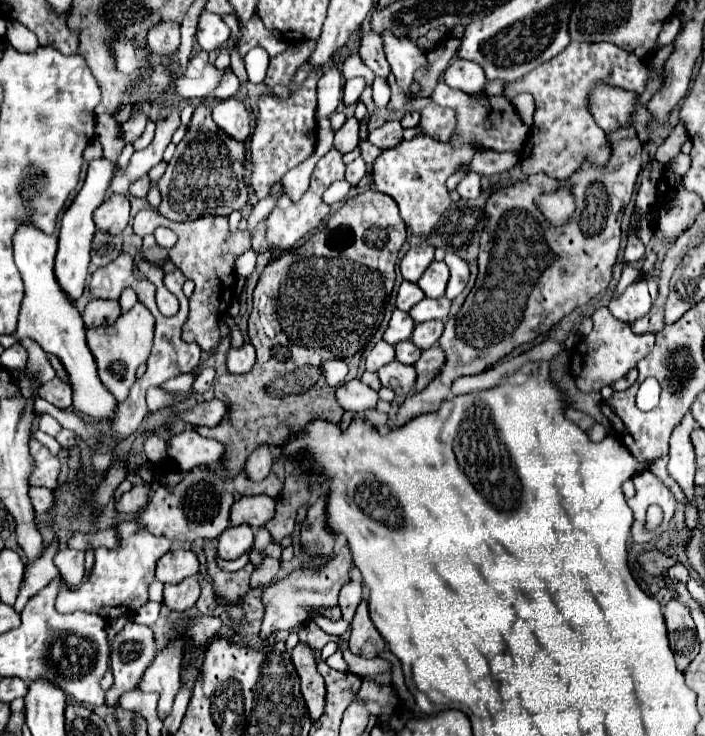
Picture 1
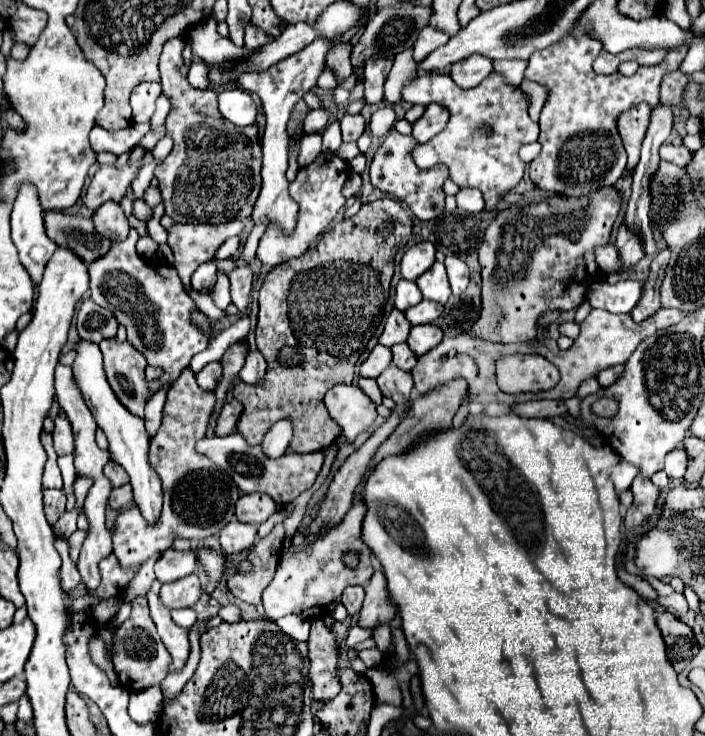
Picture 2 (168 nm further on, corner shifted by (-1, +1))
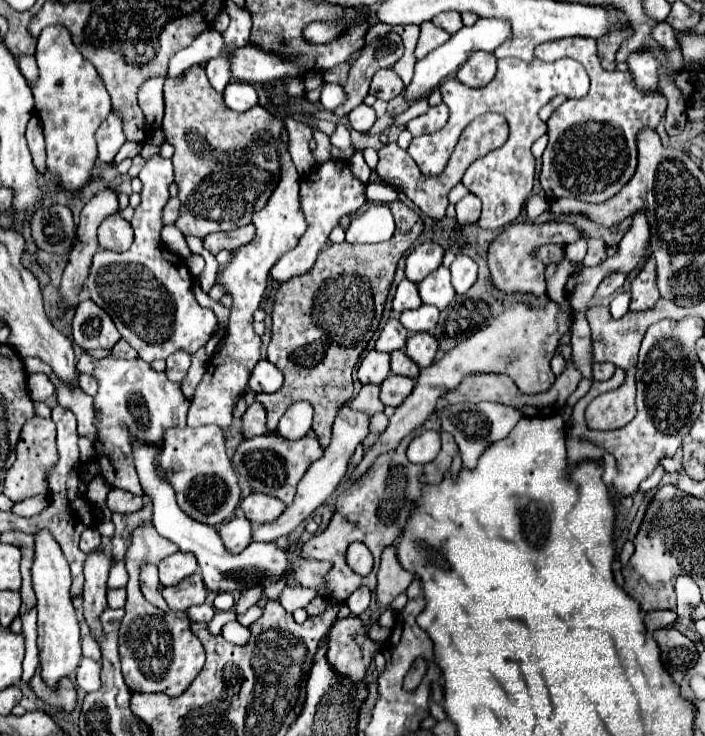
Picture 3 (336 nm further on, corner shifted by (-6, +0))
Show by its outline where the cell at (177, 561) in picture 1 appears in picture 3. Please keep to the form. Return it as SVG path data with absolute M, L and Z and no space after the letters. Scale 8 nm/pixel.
M176 552L176 554L164 558L164 560L158 564L160 582L162 582L164 586L178 584L178 582L184 580L186 576L194 574L196 568L198 568L196 556L192 556L192 554L188 554L188 552Z

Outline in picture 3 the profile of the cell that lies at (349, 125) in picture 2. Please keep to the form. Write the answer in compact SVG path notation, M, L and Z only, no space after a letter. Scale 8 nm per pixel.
M360 104L358 108L354 108L354 110L348 114L348 118L350 118L350 126L352 126L354 130L358 130L358 132L368 132L370 126L374 124L374 120L376 120L376 114L374 114L374 110L372 110L370 106Z

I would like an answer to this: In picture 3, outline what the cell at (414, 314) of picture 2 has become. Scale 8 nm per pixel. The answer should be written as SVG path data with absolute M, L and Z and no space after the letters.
M422 304L420 308L416 310L406 310L402 312L400 316L400 322L404 324L404 328L408 332L432 332L432 328L436 326L438 322L438 314L440 310L430 306L430 304Z

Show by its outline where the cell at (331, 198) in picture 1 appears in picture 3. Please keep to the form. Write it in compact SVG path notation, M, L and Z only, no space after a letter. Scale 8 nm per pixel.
M376 182L376 184L366 184L364 196L370 202L393 202L398 198L398 192L382 182Z

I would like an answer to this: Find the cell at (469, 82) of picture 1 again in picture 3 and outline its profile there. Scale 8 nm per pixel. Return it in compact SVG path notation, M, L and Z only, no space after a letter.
M474 52L458 70L458 80L466 86L486 86L496 74L496 58L488 52Z

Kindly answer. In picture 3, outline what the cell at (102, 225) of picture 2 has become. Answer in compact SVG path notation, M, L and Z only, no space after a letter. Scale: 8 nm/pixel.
M120 214L108 216L98 228L98 242L100 242L100 246L104 246L108 250L124 252L130 248L132 240L134 240L132 226Z

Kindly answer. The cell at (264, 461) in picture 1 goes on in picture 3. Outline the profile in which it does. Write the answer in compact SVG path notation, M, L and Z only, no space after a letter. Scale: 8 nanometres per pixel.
M296 402L288 408L288 412L280 418L278 424L278 436L282 436L284 440L296 442L300 438L304 438L310 428L312 428L312 406L308 402Z

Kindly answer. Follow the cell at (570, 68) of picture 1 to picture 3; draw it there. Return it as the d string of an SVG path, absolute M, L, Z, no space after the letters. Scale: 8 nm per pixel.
M564 38L536 46L536 58L554 62L564 56L578 60L590 76L590 92L580 100L566 100L548 118L550 142L542 154L540 184L550 200L576 198L602 204L610 200L632 178L636 170L636 134L640 128L656 128L666 112L666 98L656 92L638 90L628 72L606 72L596 54L592 38Z

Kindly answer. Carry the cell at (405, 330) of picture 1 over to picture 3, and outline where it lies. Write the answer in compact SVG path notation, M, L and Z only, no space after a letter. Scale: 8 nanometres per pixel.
M390 318L388 324L384 326L380 338L376 340L376 350L380 352L394 352L394 350L402 350L408 338L408 330L402 326L402 322L398 318Z

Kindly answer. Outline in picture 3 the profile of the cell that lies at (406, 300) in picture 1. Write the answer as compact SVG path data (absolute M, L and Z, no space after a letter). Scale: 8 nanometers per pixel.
M402 280L398 284L398 290L396 290L396 296L394 296L394 302L392 302L392 308L396 312L404 312L404 310L412 310L412 308L418 308L422 304L420 300L420 294L418 294L418 288L414 282L410 280Z

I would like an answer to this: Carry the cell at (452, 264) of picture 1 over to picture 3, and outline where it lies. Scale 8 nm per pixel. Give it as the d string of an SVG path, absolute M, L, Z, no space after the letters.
M460 254L452 262L450 272L452 272L452 286L454 286L456 294L466 294L470 290L470 286L476 282L478 266L476 266L476 262L472 258Z

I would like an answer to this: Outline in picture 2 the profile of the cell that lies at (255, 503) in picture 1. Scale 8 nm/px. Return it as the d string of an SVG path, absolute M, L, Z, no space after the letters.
M263 493L243 495L235 507L235 515L241 523L255 523L255 525L269 519L275 511L277 511L275 501Z

